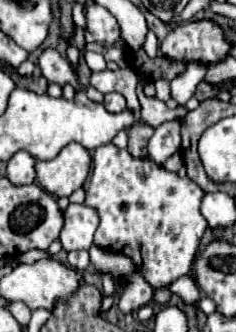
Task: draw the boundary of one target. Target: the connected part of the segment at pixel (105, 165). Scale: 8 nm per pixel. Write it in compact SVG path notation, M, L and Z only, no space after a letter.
M103 144L93 154L93 172L87 184L85 206L93 208L99 216L99 228L95 232L95 244L103 250L129 256L135 270L153 286L153 302L167 304L171 300L169 286L191 272L193 256L199 248L199 240L205 234L205 218L199 212L201 196L205 192L189 178L181 178L175 172L167 172L163 166L149 158L133 158L127 150L119 150L113 144Z

